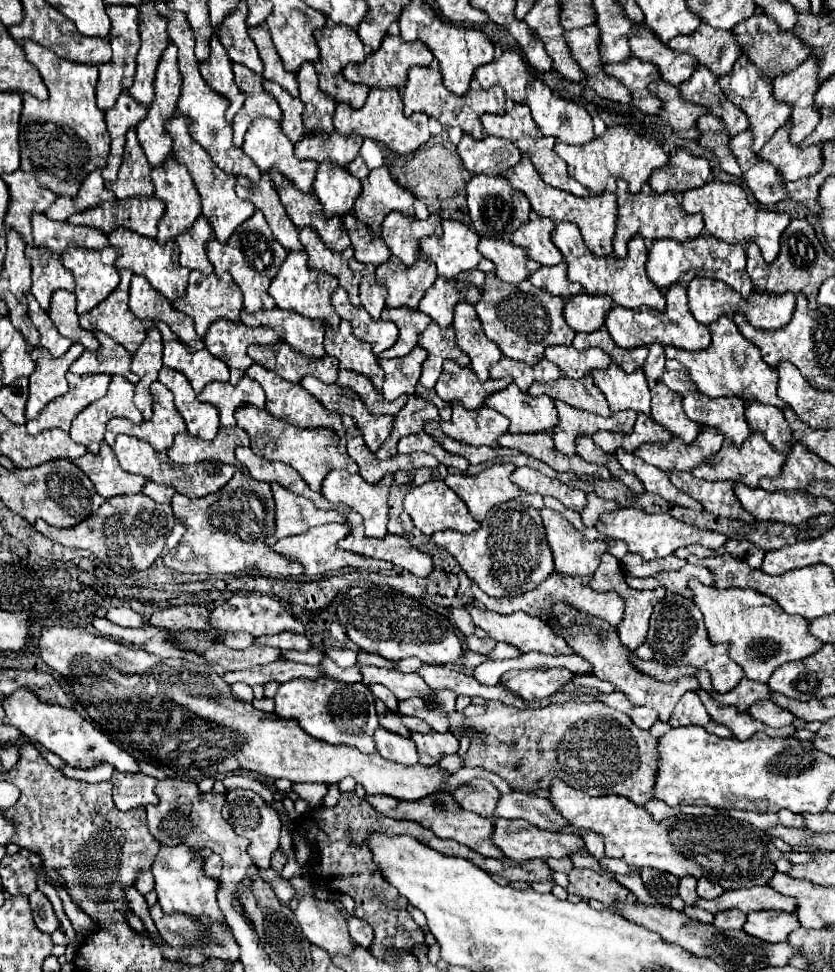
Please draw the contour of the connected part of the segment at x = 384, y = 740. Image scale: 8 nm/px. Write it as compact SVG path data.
M379 727L375 731L375 745L377 745L377 753L389 761L397 761L401 765L419 763L419 755L417 755L417 749L411 739L397 737L395 733L389 733Z

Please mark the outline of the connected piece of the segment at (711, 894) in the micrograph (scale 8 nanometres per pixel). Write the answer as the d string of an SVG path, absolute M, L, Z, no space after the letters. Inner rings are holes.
M699 879L699 881L697 881L697 895L699 895L701 899L717 899L717 897L721 897L723 893L725 893L725 889L723 889L721 885L715 885L715 883L707 881L707 879Z

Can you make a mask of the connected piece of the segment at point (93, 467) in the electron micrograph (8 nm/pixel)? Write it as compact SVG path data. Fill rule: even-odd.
M103 441L99 455L85 453L77 459L77 465L85 469L85 473L93 479L97 493L103 497L115 497L115 495L127 495L127 493L139 493L141 487L147 483L145 477L125 473L119 467L119 461L113 453L113 449Z

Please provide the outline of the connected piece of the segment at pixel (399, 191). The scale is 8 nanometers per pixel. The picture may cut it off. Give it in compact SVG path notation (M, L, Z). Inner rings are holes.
M379 167L373 169L369 177L363 181L363 193L357 199L353 213L363 225L377 233L383 219L391 211L399 211L405 217L413 217L413 201L415 197L391 179L389 169Z

